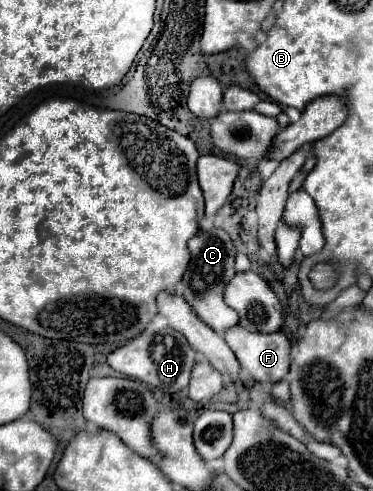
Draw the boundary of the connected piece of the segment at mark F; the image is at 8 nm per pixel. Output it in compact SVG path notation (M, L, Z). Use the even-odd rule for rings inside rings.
M236 325L234 329L230 329L230 333L224 333L226 343L230 345L230 349L234 351L234 355L238 357L242 369L246 373L250 373L254 377L254 381L262 383L264 387L276 385L280 383L290 369L290 341L284 333L250 333L246 329L242 329L240 325Z

